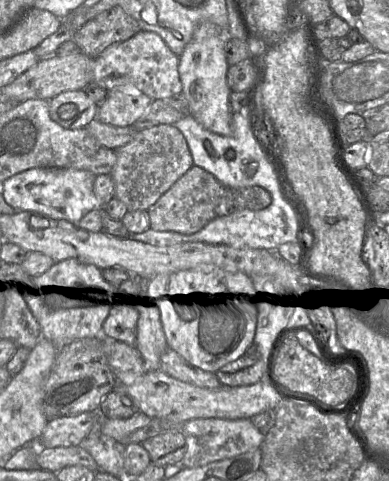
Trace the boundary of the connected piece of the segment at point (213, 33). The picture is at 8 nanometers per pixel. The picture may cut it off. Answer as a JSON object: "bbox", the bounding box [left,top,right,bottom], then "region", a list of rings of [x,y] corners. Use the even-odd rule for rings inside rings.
{"bbox":[178,21,231,136],"region":[[[209,21],[201,22],[191,40],[179,56],[178,72],[183,86],[182,93],[189,105],[189,114],[211,132],[231,136],[231,89],[227,85],[229,65],[225,56],[226,32]]]}

